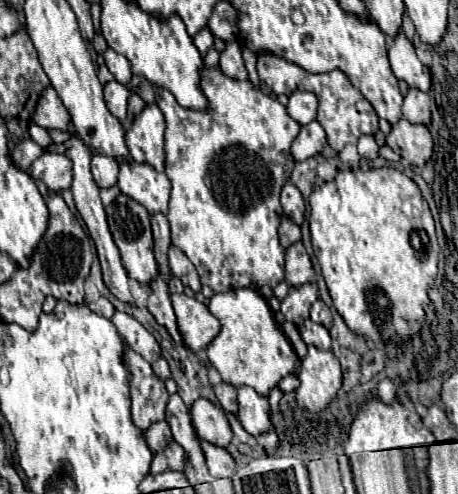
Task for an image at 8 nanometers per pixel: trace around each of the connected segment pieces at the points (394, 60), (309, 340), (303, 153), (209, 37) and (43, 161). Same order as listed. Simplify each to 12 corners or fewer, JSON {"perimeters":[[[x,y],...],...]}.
{"perimeters":[[[399,32],[389,42],[397,80],[429,92],[429,68]],[[307,320],[299,326],[305,344],[331,350],[331,336],[323,324]],[[317,120],[301,126],[291,144],[295,162],[319,154],[327,144]],[[209,28],[193,38],[195,46],[203,56],[213,48],[213,38]],[[43,152],[31,176],[59,192],[71,186],[71,160]]]}

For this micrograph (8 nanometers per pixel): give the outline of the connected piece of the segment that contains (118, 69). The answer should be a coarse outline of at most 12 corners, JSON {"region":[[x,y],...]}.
{"region":[[107,48],[105,64],[119,82],[131,80],[127,58]]}

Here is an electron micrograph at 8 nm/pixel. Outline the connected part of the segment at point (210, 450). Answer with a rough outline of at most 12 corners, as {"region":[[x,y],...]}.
{"region":[[201,442],[209,474],[231,478],[235,460],[225,448]]}

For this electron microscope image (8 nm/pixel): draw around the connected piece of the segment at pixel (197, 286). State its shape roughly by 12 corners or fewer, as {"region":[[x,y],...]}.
{"region":[[175,246],[169,248],[171,274],[193,292],[201,282],[193,262]]}

